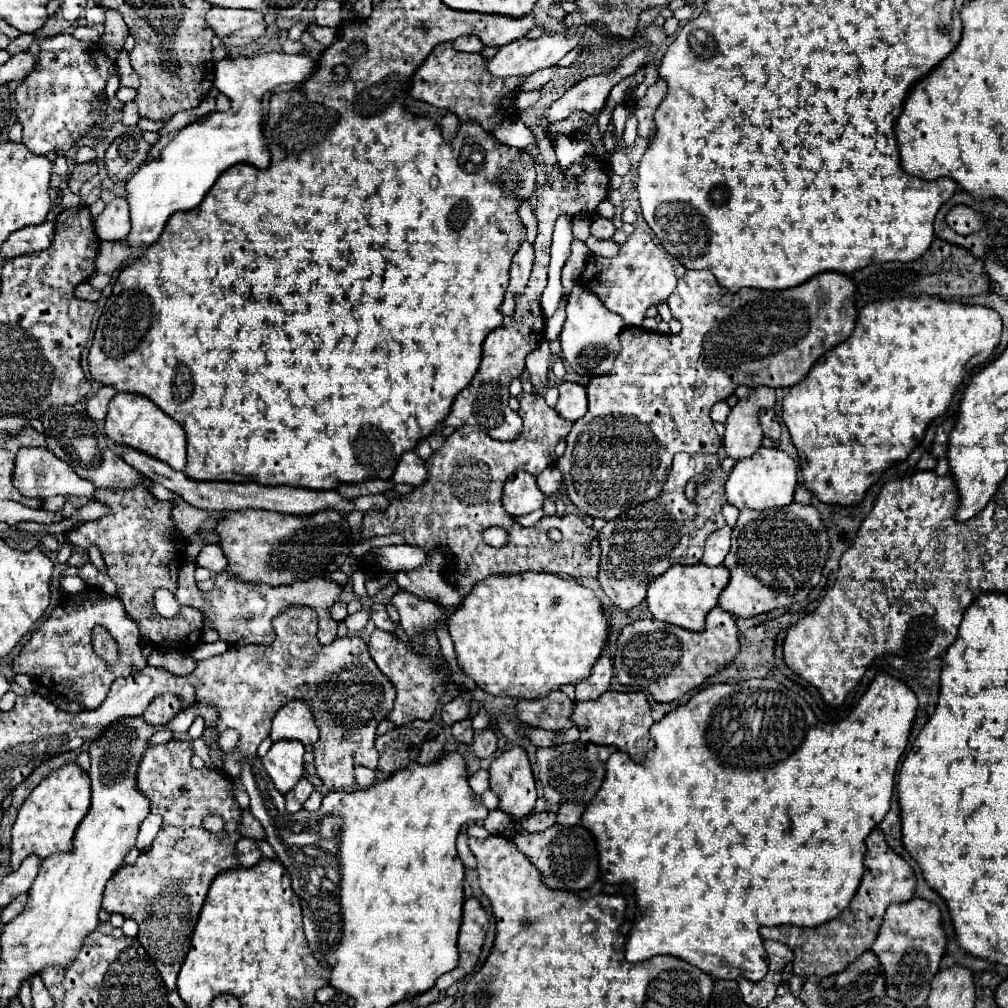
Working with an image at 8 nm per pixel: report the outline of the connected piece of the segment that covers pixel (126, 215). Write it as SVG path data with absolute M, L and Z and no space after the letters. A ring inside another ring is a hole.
M114 198L106 210L96 218L96 232L100 240L122 242L130 232L130 210L126 198Z

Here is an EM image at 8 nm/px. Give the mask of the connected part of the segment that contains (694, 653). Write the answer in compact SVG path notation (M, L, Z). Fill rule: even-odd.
M716 606L706 616L706 630L702 632L684 630L658 620L636 620L628 624L616 642L614 668L620 684L644 690L658 702L674 702L732 664L738 650L736 618Z

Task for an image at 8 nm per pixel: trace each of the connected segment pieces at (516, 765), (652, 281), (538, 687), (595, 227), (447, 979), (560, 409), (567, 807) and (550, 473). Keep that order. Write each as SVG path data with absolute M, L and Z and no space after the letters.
M514 746L510 752L502 752L492 760L488 772L490 790L498 796L502 812L512 820L522 820L534 810L536 784L524 748Z
M636 228L628 236L628 240L620 246L620 254L616 258L590 256L582 274L582 286L600 296L608 310L620 314L626 326L642 326L648 306L658 306L660 302L666 302L676 288L676 280L678 278L668 258L668 252L660 248L654 238L642 228Z
M522 572L488 576L474 584L470 594L448 618L448 630L456 646L460 668L476 682L478 688L492 696L510 698L544 698L564 684L578 684L588 678L594 662L610 636L610 622L604 616L600 598L580 586L574 578L550 572Z
M598 216L598 220L594 220L592 226L590 226L590 234L592 234L594 238L598 238L598 240L608 240L608 238L612 238L614 230L616 230L616 228L614 228L614 222L610 222L610 220L602 218L602 216Z
M470 896L464 900L464 908L462 908L462 926L460 926L460 934L458 934L458 954L460 954L460 964L438 978L436 988L438 990L446 990L448 986L452 986L454 982L462 980L464 976L468 976L482 952L482 944L486 938L486 930L488 930L488 916L486 910L480 906L478 898Z
M564 382L558 386L560 396L556 402L556 412L568 422L576 422L586 414L586 388L580 384Z
M562 804L556 814L556 824L560 826L574 826L580 822L580 816L584 812L584 804Z
M548 466L536 480L538 480L540 490L542 490L546 496L556 494L556 492L560 492L560 488L562 488L562 474L558 472L556 466Z

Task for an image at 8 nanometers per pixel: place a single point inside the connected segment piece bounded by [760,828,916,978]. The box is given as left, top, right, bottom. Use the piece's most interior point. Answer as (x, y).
(828, 949)

